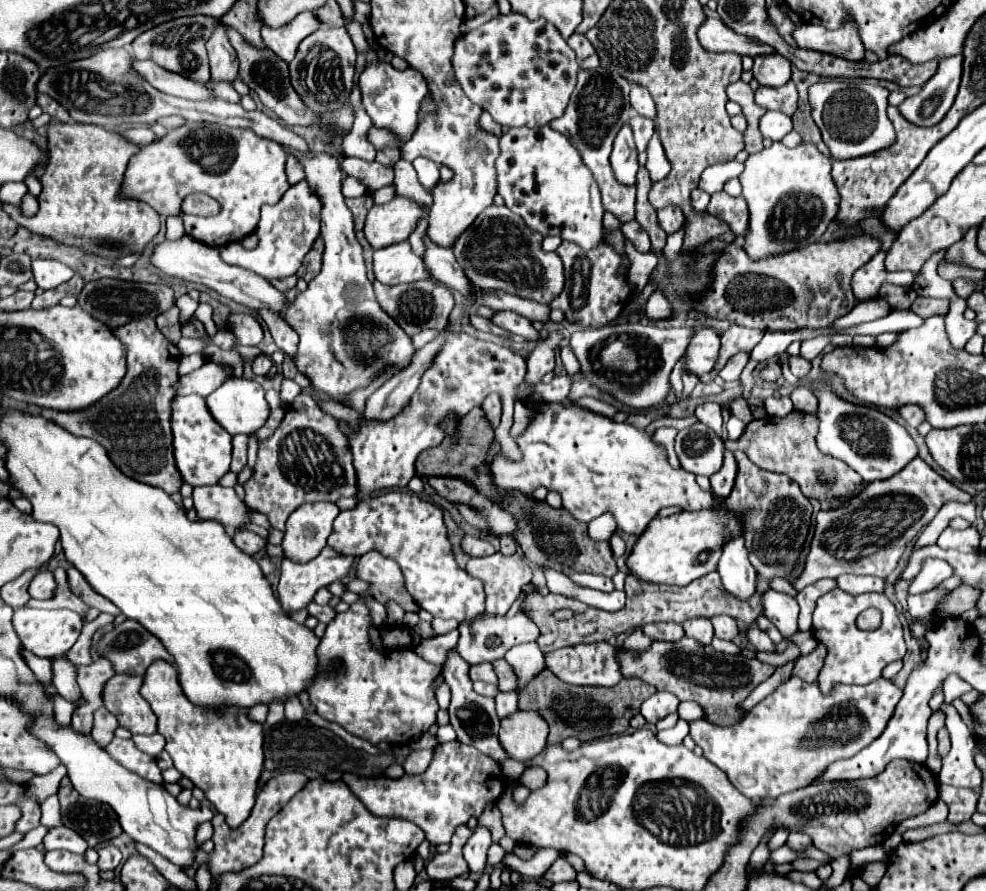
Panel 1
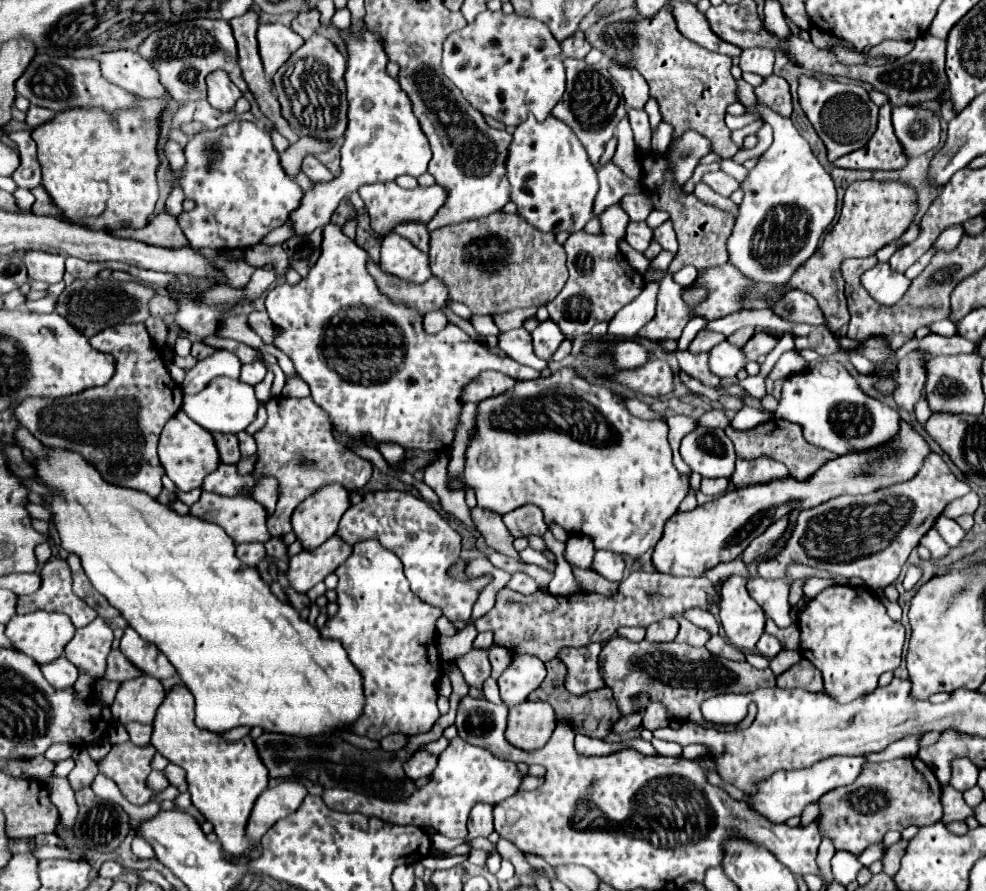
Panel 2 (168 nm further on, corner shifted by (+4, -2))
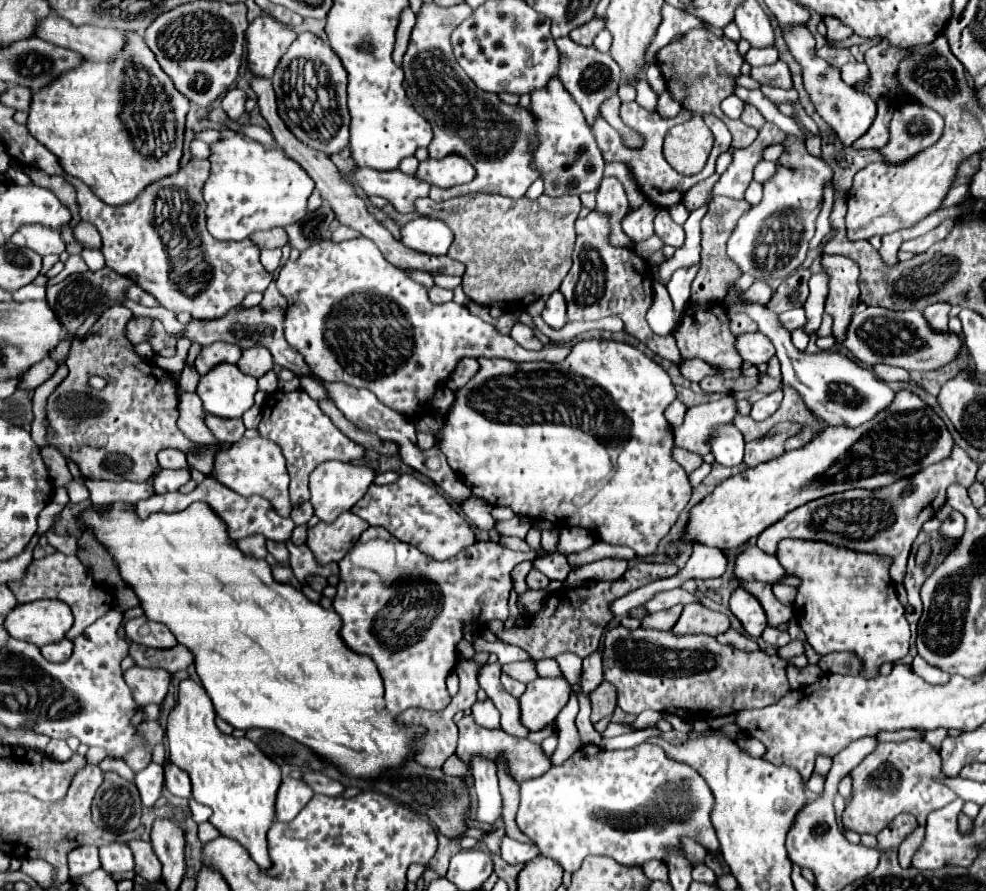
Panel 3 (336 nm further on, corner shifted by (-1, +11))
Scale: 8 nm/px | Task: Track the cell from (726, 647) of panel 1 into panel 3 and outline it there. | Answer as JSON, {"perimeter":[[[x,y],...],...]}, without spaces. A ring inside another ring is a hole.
{"perimeter":[[[729,629],[721,635],[717,635],[717,641],[723,645],[731,645],[735,649],[741,649],[741,651],[757,651],[759,649],[759,645],[755,641],[751,641],[749,637],[745,637],[743,633],[739,633],[735,629]]]}

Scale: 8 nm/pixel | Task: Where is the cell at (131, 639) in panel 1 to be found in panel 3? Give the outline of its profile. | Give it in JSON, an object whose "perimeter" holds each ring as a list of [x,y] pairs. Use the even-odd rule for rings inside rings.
{"perimeter":[[[131,619],[125,623],[125,631],[127,637],[135,643],[147,645],[147,647],[155,647],[155,649],[169,649],[173,645],[177,645],[177,639],[171,635],[171,631],[161,625],[161,623],[153,623],[149,619]]]}

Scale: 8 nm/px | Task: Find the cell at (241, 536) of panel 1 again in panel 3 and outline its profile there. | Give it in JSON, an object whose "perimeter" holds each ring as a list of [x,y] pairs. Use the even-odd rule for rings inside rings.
{"perimeter":[[[261,535],[245,537],[245,539],[237,541],[237,547],[239,547],[239,551],[243,551],[245,555],[253,555],[255,559],[265,559],[265,555],[267,555],[265,537],[261,537]]]}

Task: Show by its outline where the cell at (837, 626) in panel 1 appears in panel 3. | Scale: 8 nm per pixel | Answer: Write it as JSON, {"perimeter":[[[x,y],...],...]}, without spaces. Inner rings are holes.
{"perimeter":[[[783,539],[777,545],[775,557],[787,575],[801,579],[793,601],[793,615],[819,655],[831,651],[855,653],[865,663],[863,677],[869,679],[879,675],[881,663],[893,663],[907,655],[911,633],[905,609],[889,577],[891,557],[847,551],[847,547],[805,539]]]}

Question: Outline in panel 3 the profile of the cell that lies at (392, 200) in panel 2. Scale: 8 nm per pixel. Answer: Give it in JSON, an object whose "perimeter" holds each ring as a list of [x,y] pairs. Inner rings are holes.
{"perimeter":[[[447,155],[445,159],[425,159],[419,163],[417,175],[437,187],[455,187],[475,179],[473,165],[461,155]]]}

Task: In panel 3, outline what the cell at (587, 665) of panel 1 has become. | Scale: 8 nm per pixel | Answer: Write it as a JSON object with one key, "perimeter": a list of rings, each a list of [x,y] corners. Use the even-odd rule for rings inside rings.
{"perimeter":[[[597,649],[595,653],[591,653],[589,657],[583,659],[583,679],[581,679],[581,687],[583,693],[589,695],[591,691],[595,691],[599,687],[599,683],[603,681],[603,669],[601,669],[601,649]]]}

